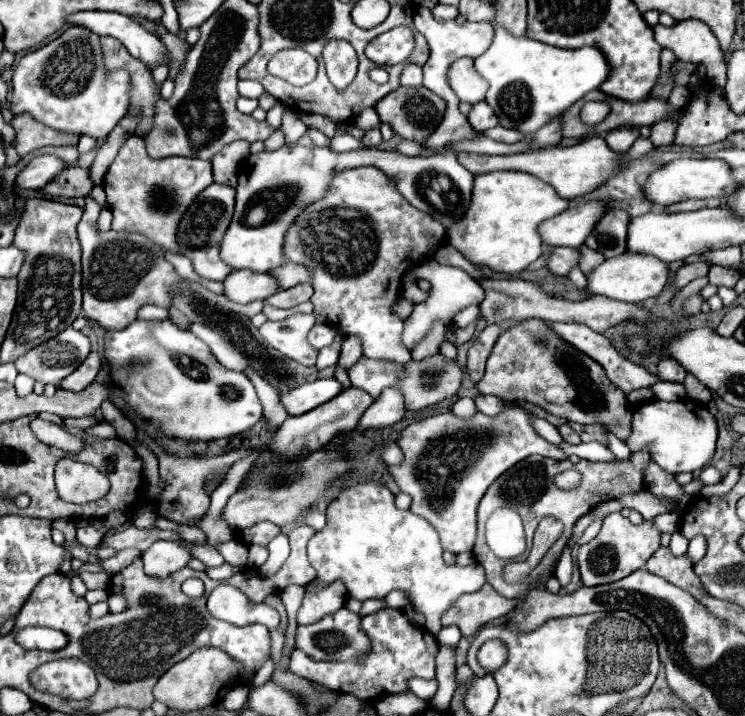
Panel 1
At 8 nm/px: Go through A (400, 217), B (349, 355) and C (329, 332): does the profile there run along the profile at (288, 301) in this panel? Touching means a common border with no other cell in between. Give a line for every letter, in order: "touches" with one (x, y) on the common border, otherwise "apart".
A: touches (313, 290)
B: apart
C: apart

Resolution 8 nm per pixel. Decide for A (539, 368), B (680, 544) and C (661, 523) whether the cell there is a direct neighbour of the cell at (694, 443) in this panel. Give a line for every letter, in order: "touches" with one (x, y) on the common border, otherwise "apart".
A: touches (631, 424)
B: apart
C: apart

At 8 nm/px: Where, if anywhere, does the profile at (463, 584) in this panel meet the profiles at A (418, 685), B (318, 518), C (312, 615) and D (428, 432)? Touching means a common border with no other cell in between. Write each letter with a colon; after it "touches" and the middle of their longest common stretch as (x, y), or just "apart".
A: apart
B: touches (326, 525)
C: touches (329, 584)
D: touches (431, 525)

